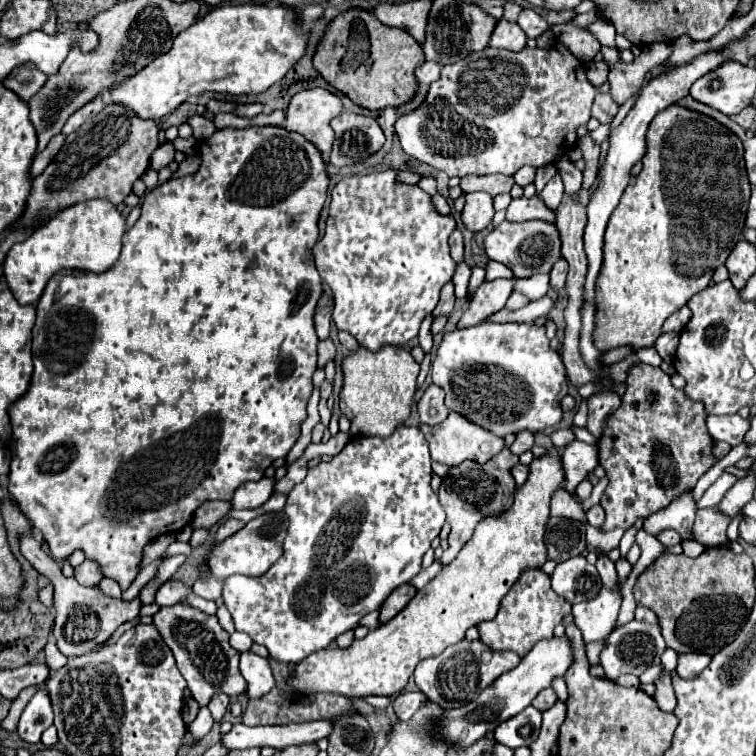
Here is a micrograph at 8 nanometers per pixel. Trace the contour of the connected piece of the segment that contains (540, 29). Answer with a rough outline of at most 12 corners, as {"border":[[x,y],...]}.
{"border":[[522,9],[518,25],[534,39],[550,25],[534,9]]}

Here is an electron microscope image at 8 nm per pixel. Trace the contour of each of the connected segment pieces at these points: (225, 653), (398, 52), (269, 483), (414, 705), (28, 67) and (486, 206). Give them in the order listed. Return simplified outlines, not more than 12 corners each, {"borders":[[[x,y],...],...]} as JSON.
{"borders":[[[162,607],[154,625],[192,699],[238,697],[240,653],[218,617]],[[364,9],[328,25],[314,67],[370,111],[418,89],[424,51]],[[274,479],[250,481],[234,493],[234,509],[262,507]],[[402,691],[392,701],[400,721],[408,721],[426,701],[420,691]],[[32,63],[14,69],[4,85],[22,101],[38,93],[46,75]],[[466,193],[462,223],[476,233],[492,223],[488,193]]]}

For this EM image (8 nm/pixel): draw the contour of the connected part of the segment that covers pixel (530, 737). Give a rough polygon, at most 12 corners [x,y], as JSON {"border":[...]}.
{"border":[[530,705],[494,729],[510,749],[532,745],[542,713]]}

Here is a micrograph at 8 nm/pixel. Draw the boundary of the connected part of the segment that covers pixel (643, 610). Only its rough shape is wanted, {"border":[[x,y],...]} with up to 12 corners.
{"border":[[636,607],[634,619],[658,623],[656,613],[648,607]]}

